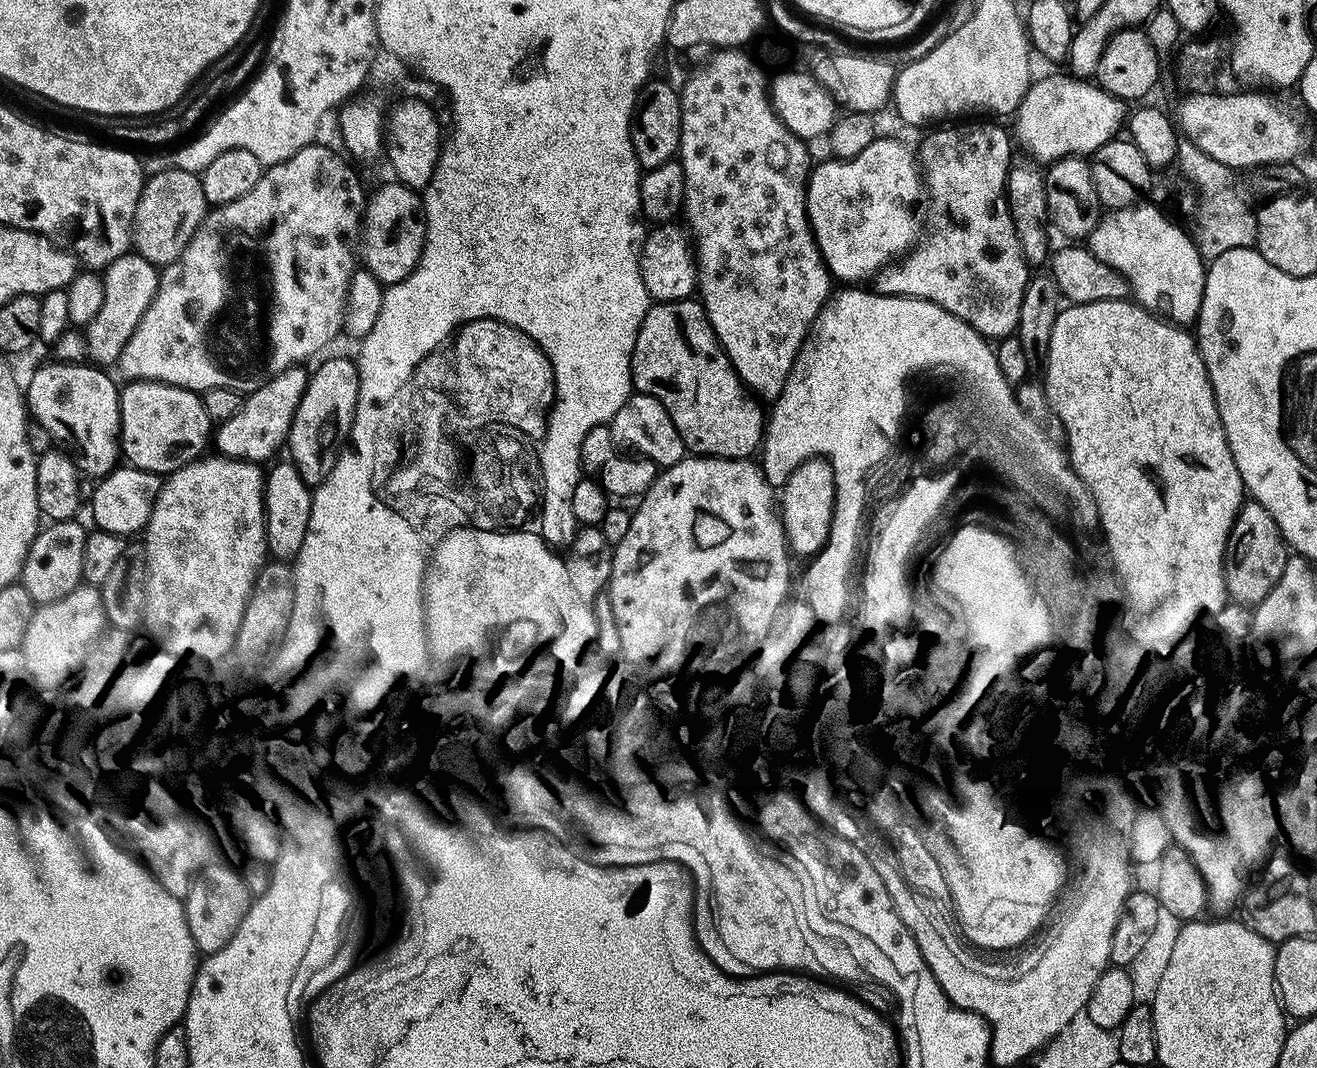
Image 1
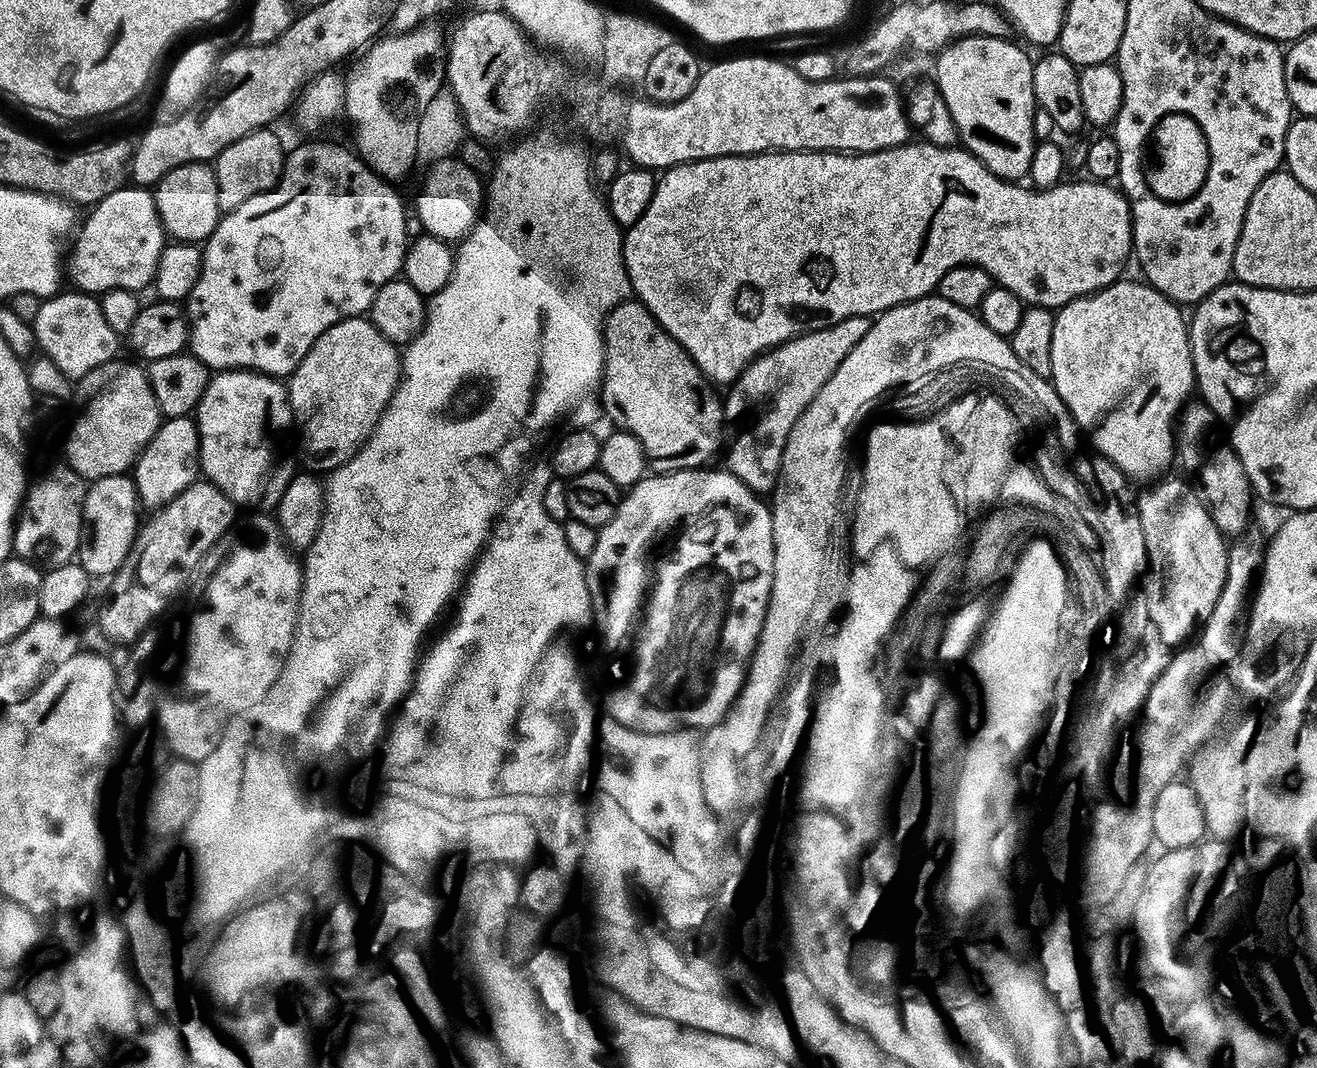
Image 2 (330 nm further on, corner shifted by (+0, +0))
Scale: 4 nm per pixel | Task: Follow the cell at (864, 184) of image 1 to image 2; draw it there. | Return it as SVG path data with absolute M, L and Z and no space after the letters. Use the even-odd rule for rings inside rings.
M909 142L899 148L887 148L881 152L862 152L859 154L845 154L835 150L805 150L803 152L782 152L777 150L775 152L757 152L754 156L719 156L709 160L693 160L690 164L677 164L675 168L667 169L657 179L654 198L650 198L650 206L646 206L646 214L642 214L642 218L638 218L638 222L634 222L634 226L624 232L624 265L632 283L635 299L644 304L646 310L650 310L650 314L654 314L657 322L686 349L690 354L690 358L700 367L702 374L708 381L716 386L721 386L720 384L728 386L731 385L733 380L737 380L740 377L740 372L755 356L761 356L769 348L776 348L790 338L800 336L804 332L813 332L819 328L825 328L834 322L842 322L842 318L850 318L851 316L875 317L877 314L885 312L888 308L905 304L907 300L917 300L923 296L933 295L936 292L936 287L942 278L942 274L946 274L946 270L950 270L954 266L977 264L982 270L986 270L992 275L993 281L999 287L1018 294L1018 298L1024 301L1025 305L1034 308L1051 308L1053 310L1058 310L1063 304L1068 304L1080 296L1090 296L1094 292L1099 292L1107 284L1116 283L1117 280L1121 279L1123 272L1120 271L1123 270L1124 263L1130 260L1134 252L1132 246L1132 209L1128 203L1128 197L1124 195L1119 187L1105 181L1096 181L1091 178L1083 179L1074 182L1066 180L1053 185L1051 188L1035 188L1032 186L1020 188L1024 186L1010 180L1003 180L1000 176L995 176L978 157L972 155L971 152L963 147L940 147L927 142L921 142L921 144Z

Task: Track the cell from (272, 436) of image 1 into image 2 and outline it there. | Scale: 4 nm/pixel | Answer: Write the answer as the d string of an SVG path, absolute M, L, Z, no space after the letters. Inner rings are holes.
M193 417L165 419L152 439L152 443L144 448L143 454L134 465L134 480L143 507L157 510L164 504L169 504L175 496L182 494L182 490L196 483L201 472L202 440L198 435Z

